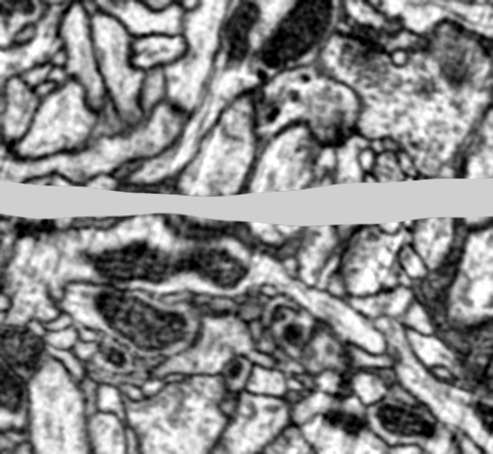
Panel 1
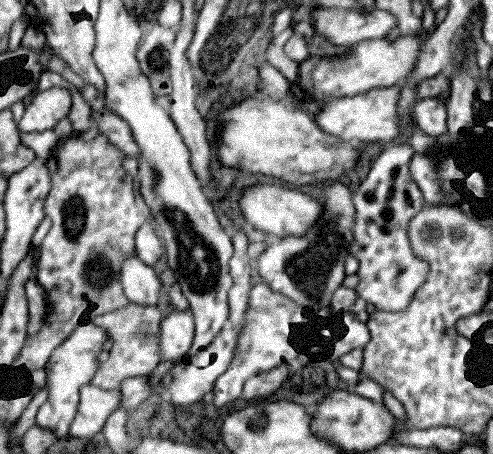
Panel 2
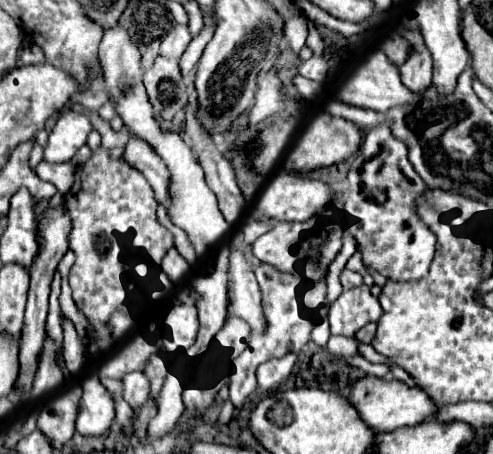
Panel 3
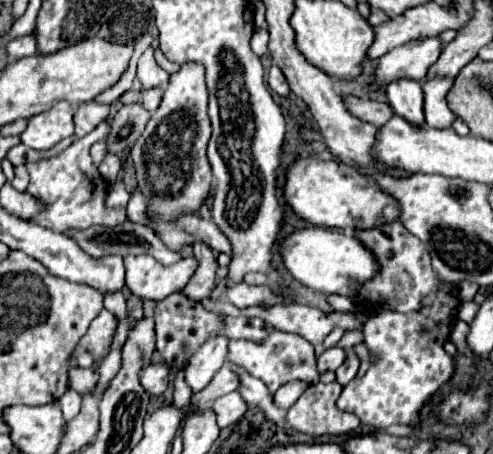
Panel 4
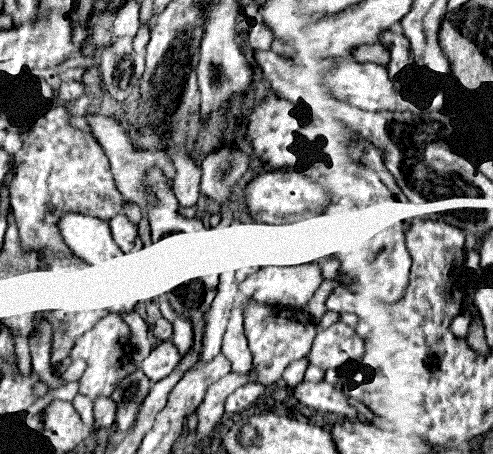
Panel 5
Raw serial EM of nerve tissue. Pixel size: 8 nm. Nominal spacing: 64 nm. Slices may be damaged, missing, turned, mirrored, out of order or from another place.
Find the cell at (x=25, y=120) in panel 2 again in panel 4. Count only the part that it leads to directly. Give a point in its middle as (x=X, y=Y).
(x=45, y=131)

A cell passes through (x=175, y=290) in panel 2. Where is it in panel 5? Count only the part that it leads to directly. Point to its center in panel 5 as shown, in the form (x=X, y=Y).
(x=162, y=331)

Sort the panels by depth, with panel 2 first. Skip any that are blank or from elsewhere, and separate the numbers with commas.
2, 3, 5, 1, 4

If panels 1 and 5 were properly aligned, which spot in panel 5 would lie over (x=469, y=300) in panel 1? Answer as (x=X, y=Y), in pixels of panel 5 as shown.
(x=273, y=440)

